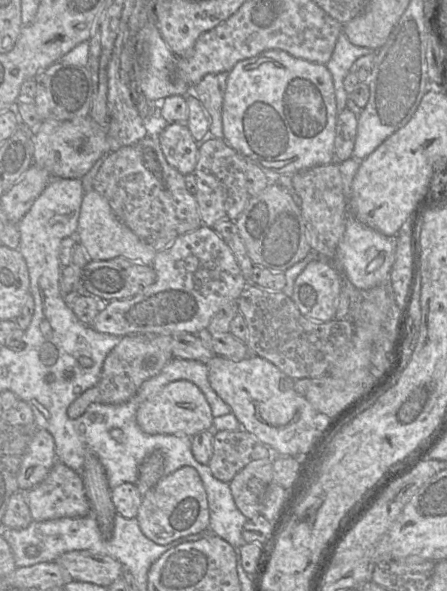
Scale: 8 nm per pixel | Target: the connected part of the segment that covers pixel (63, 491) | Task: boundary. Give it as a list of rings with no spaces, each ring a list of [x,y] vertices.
[[[56,460],[46,478],[30,490],[23,492],[33,521],[43,522],[59,518],[80,518],[91,513],[80,473]]]

